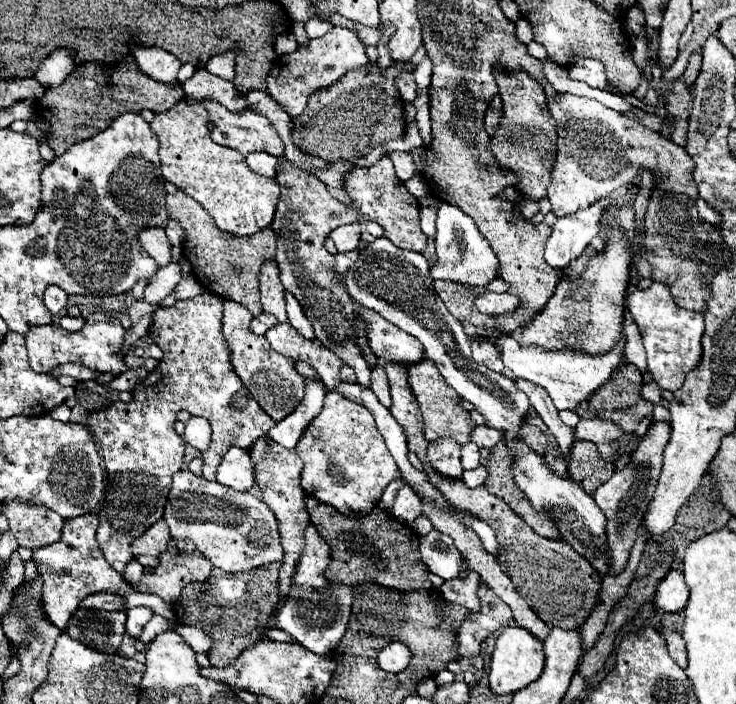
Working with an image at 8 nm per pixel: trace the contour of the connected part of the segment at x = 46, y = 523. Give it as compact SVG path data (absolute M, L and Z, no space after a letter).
M3 504L3 514L9 520L9 530L17 538L17 544L31 550L57 542L65 524L55 512L27 504Z

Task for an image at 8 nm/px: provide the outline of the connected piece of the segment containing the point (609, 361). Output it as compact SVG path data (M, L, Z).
M503 336L503 338L495 338L495 340L497 340L497 344L501 344L503 364L513 374L545 388L557 410L571 410L571 412L575 412L581 402L589 400L591 394L609 380L613 370L619 366L619 362L623 358L623 348L625 348L625 340L621 340L607 354L585 356L583 352L569 352L569 350L545 352L543 348L537 348L537 346L519 346L519 342L513 336Z

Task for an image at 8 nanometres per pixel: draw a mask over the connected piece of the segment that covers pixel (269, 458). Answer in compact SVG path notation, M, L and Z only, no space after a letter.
M267 434L255 440L255 444L249 448L249 456L251 456L253 466L255 466L255 482L257 482L259 490L263 492L263 502L277 516L281 542L285 548L285 560L283 560L283 566L279 570L279 584L281 584L281 596L285 596L285 592L289 592L289 588L291 588L293 568L295 568L297 556L301 554L301 548L303 548L301 532L305 530L305 524L309 524L309 514L305 508L305 492L303 492L301 480L299 480L299 474L303 470L303 462L295 450L283 448L281 444L273 442Z

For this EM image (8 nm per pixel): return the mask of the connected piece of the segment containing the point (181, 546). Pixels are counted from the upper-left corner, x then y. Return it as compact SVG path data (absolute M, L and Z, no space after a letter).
M171 538L171 542L167 544L167 550L161 552L159 556L159 566L153 570L147 570L143 574L143 578L133 584L131 588L137 592L149 592L149 594L157 594L159 598L163 598L165 602L175 602L181 596L181 590L185 584L189 582L205 582L209 578L213 570L213 564L197 550L197 546L191 540L175 540Z

